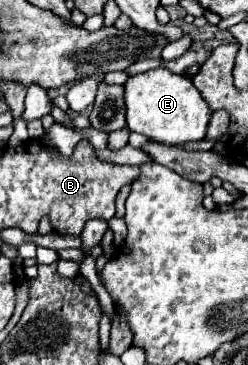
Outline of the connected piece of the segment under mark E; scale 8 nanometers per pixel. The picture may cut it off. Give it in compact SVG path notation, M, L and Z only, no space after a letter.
M163 66L131 76L125 82L125 104L127 104L127 128L131 132L139 132L153 142L171 146L205 140L207 126L213 114L189 78L173 74Z

